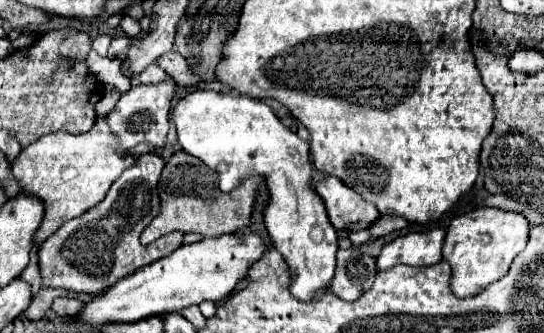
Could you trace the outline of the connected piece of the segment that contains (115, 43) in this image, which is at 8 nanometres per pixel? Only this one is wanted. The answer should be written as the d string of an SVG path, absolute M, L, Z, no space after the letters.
M128 37L113 39L108 49L107 57L114 59L116 56L124 55L128 50L129 44L130 39Z

